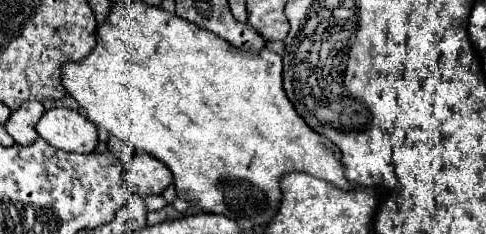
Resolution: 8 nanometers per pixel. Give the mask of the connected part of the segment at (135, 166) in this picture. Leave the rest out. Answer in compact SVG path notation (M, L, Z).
M137 152L127 168L125 180L137 194L161 194L173 182L173 176L157 158Z

